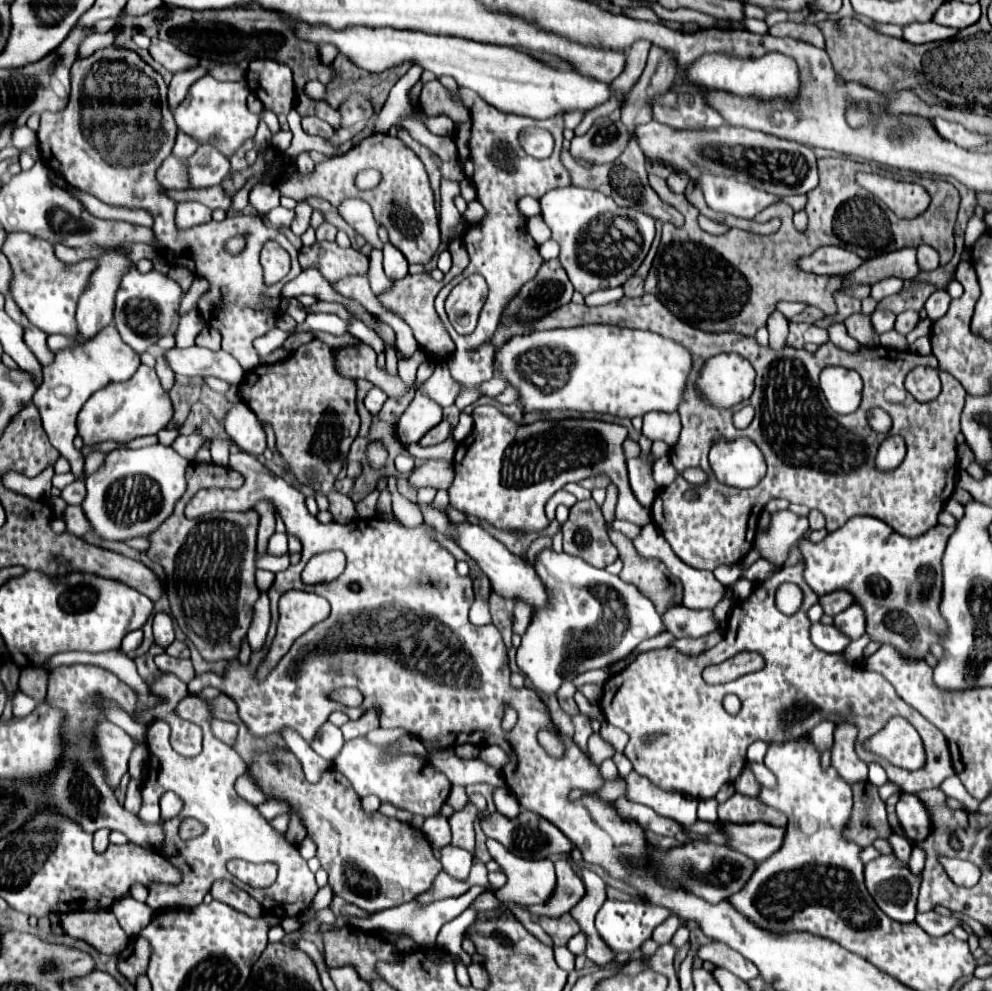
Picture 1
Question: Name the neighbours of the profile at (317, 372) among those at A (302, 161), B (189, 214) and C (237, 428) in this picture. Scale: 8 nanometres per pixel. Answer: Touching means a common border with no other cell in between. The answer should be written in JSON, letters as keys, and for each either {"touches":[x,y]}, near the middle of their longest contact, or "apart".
{"A":"apart","B":"apart","C":{"touches":[251,409]}}

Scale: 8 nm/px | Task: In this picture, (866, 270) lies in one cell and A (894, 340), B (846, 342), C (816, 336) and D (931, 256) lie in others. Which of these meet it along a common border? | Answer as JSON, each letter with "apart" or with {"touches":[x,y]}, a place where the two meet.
{"A":"apart","B":"apart","C":"apart","D":{"touches":[917,260]}}

